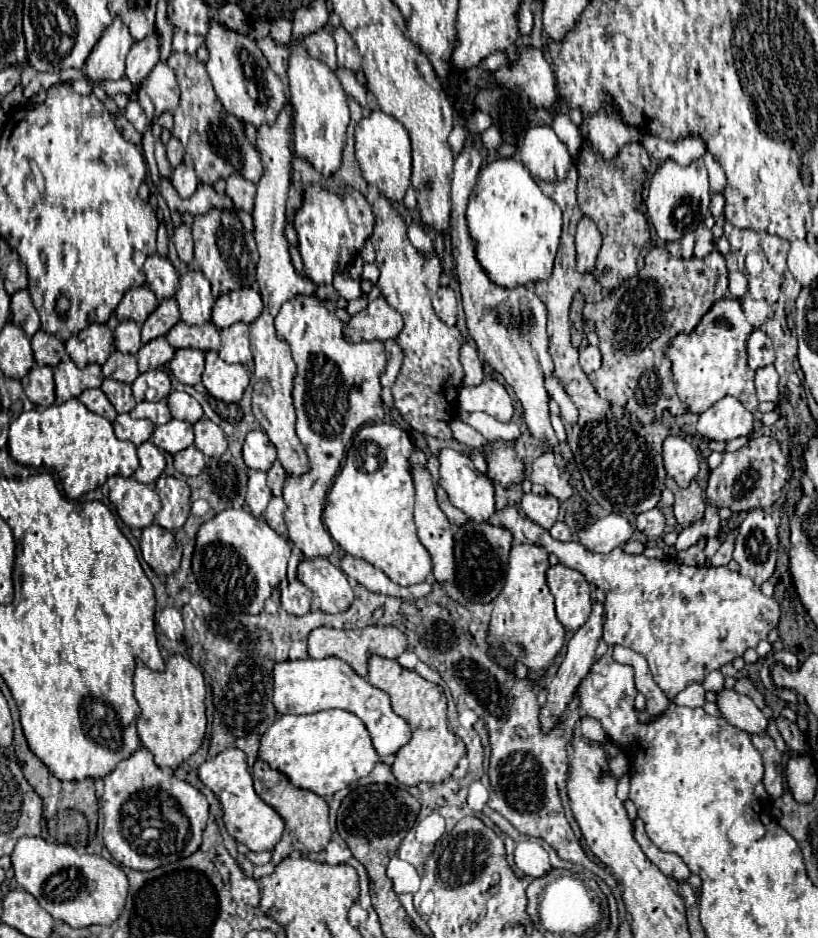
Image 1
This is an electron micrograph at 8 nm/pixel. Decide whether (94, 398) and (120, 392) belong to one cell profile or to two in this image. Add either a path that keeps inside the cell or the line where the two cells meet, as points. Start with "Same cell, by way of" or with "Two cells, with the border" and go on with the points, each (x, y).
Two cells, with the border (100, 388), (106, 394), (108, 401), (112, 403), (114, 409), (116, 409), (116, 411), (119, 414)

